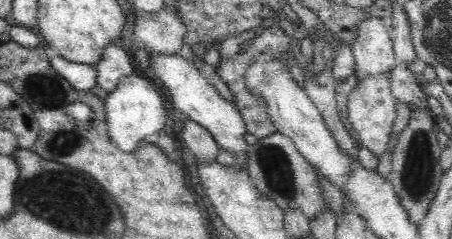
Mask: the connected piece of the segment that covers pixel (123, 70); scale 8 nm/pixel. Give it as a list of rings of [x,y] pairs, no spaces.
[[[113,43],[104,46],[98,62],[93,65],[96,69],[96,84],[106,91],[114,90],[121,76],[134,74],[130,62],[130,50],[126,44]]]

